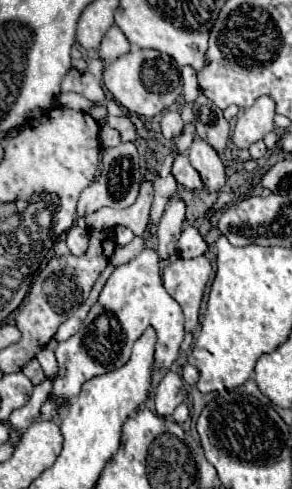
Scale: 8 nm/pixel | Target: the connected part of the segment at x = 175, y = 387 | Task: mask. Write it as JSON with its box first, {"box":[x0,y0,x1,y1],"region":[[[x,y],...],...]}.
{"box":[155,372,185,416],"region":[[[167,372],[155,390],[155,408],[159,416],[171,416],[173,410],[185,400],[183,380],[175,372]]]}

